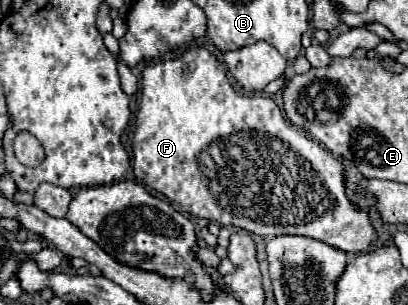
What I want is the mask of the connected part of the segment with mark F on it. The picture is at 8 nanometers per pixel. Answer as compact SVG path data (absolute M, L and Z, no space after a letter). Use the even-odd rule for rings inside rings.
M193 48L179 60L163 60L143 70L141 106L135 124L135 178L197 218L269 238L281 234L307 236L343 252L363 252L377 236L369 216L347 202L341 162L303 130L293 128L271 98L249 98L235 92L223 66L205 48Z

